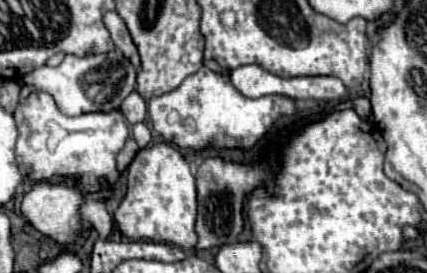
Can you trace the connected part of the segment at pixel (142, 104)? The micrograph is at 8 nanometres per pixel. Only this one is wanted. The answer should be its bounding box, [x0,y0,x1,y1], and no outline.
[120,91,146,123]

